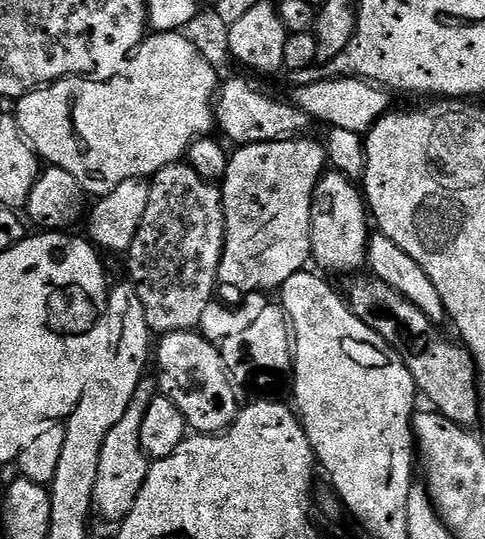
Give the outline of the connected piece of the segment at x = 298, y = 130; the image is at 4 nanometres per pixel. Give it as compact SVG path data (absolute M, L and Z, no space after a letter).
M236 77L233 81L223 82L218 93L218 102L214 113L218 124L230 140L236 141L237 146L266 143L267 141L285 141L288 137L303 134L310 119L291 100L279 101L260 89L255 89L248 81Z

